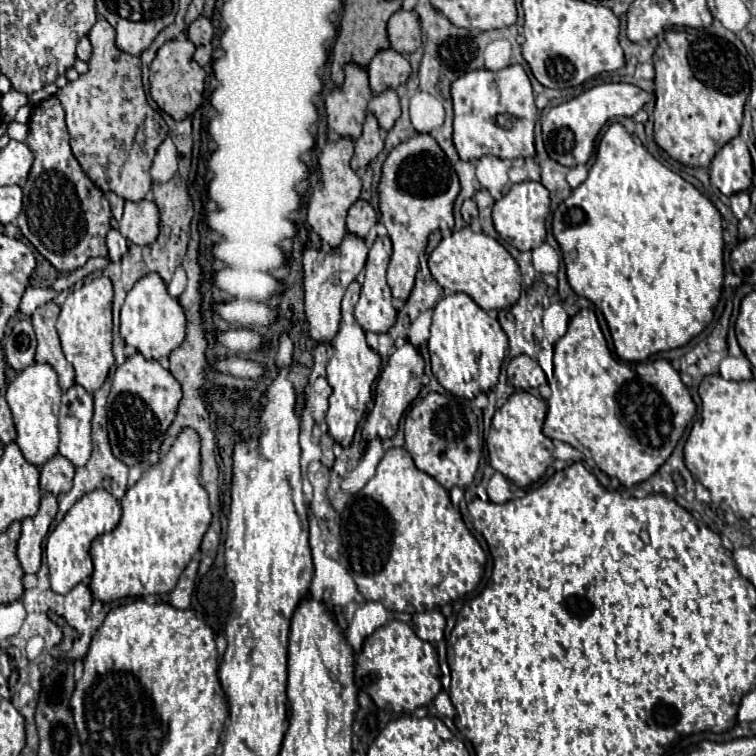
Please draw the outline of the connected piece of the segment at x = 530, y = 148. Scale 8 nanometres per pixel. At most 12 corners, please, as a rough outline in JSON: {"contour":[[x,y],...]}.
{"contour":[[522,65],[452,87],[464,161],[534,157],[538,109]]}

